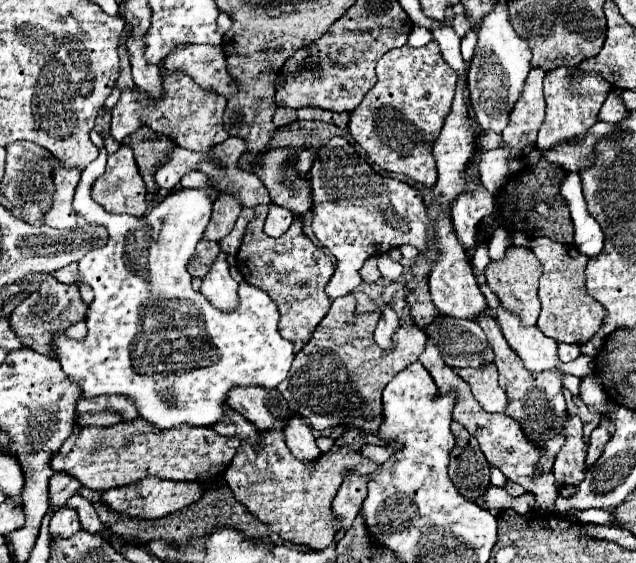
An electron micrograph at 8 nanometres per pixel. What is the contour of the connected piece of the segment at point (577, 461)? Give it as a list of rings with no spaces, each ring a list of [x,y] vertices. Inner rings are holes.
[[[566,416],[564,436],[566,444],[558,452],[552,472],[556,476],[556,488],[560,496],[572,496],[586,472],[586,442],[582,434],[582,420],[578,416]]]

